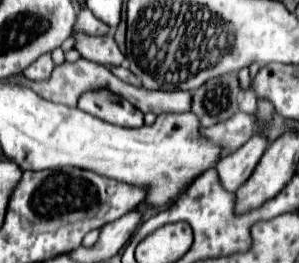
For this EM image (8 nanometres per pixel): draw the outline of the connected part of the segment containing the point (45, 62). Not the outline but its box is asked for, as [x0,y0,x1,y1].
[24,53,54,79]

